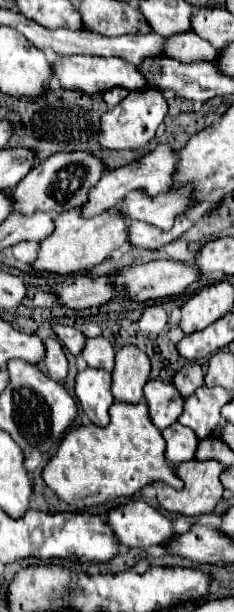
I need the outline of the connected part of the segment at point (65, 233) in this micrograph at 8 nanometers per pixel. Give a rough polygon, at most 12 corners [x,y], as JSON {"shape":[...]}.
{"shape":[[55,217],[33,271],[81,273],[127,241],[123,217]]}

